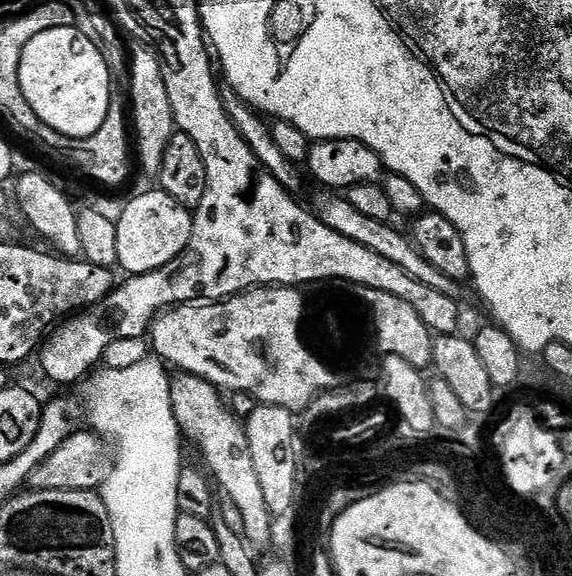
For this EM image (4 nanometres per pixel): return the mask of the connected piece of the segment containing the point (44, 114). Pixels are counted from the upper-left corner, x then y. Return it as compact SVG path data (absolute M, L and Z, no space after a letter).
M77 25L57 26L40 32L28 40L24 56L20 56L20 88L24 88L24 100L40 116L48 128L64 138L90 138L104 124L110 107L110 69L106 63L106 54L98 51L96 43L89 33L83 32Z

